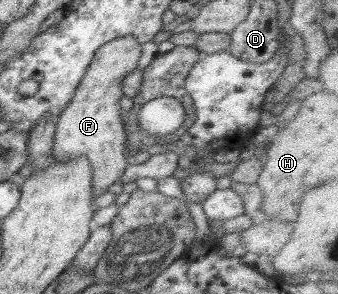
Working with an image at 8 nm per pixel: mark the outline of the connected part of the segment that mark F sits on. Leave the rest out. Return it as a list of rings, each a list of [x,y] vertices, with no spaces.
[[[134,36],[117,37],[103,43],[94,52],[70,101],[57,117],[52,147],[53,161],[64,163],[76,157],[86,157],[92,168],[92,199],[106,193],[108,187],[118,181],[127,167],[124,160],[126,133],[120,117],[118,100],[123,96],[122,80],[134,71],[140,57],[140,44]]]

